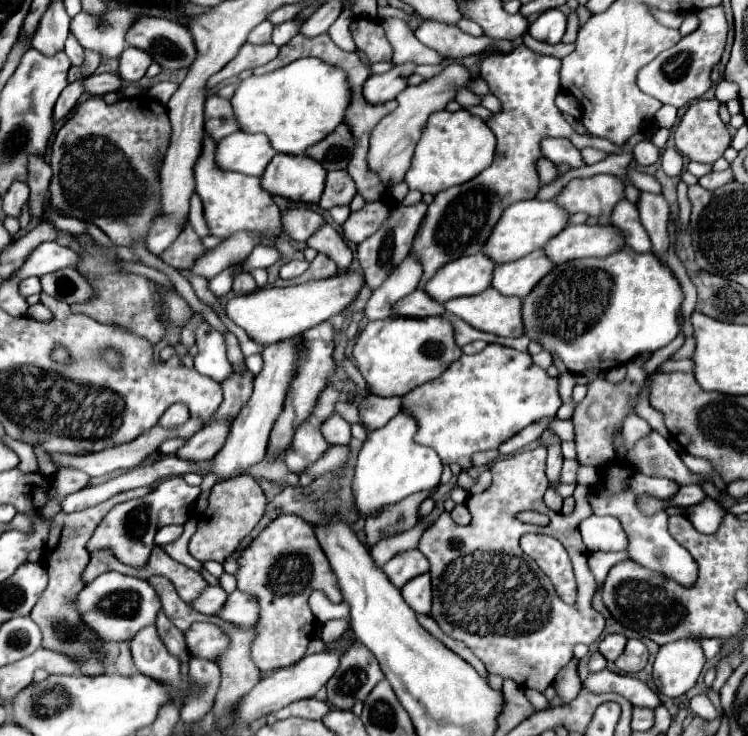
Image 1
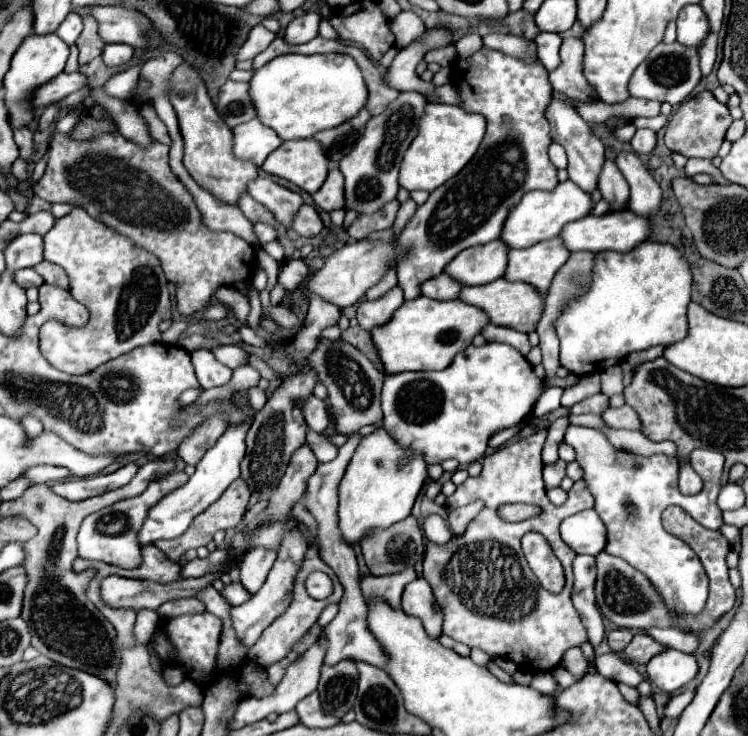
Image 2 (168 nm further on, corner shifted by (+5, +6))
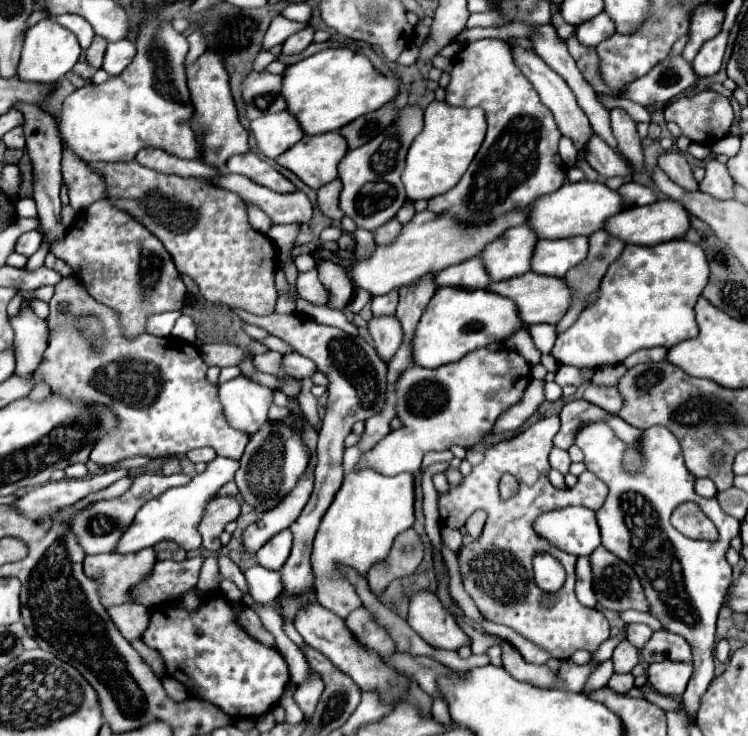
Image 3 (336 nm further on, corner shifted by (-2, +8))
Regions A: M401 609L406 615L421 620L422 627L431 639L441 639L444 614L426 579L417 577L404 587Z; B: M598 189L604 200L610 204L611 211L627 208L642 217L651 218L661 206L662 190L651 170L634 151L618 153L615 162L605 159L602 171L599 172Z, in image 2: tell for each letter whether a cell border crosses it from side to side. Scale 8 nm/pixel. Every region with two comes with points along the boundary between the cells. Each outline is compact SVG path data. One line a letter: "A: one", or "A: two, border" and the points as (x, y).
A: one
B: two, border (615, 162), (628, 185), (626, 207)

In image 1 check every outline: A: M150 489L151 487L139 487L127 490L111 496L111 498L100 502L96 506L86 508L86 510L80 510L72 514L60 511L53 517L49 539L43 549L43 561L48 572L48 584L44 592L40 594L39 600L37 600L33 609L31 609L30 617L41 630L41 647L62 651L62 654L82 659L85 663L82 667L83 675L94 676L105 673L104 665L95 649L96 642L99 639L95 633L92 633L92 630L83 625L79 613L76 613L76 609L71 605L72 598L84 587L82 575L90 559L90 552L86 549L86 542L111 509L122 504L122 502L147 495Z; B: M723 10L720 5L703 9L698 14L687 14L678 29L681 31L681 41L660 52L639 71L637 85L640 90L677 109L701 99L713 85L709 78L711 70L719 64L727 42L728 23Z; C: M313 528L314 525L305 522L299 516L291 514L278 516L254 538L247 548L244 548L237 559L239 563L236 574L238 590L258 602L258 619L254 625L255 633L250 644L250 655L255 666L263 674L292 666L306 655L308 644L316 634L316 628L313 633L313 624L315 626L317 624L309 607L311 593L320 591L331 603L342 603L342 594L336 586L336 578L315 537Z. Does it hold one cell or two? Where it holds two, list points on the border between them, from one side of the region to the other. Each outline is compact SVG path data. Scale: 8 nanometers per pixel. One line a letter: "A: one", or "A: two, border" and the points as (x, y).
A: one
B: two, border (697, 14), (698, 25), (682, 37)
C: one

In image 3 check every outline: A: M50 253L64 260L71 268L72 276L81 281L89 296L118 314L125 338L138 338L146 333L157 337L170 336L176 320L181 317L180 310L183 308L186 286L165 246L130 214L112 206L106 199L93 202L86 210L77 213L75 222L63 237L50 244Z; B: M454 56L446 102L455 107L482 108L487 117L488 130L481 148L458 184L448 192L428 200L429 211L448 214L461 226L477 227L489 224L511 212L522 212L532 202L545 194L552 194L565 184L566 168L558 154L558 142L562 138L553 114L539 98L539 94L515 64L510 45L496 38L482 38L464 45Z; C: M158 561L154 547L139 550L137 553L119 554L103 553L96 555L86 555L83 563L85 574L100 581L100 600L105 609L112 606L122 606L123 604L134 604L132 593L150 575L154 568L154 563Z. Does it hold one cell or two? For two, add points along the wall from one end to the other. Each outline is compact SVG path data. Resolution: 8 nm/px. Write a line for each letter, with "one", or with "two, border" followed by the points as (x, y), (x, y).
A: two, border (179, 311), (169, 310), (152, 314), (145, 321), (146, 332)
B: one
C: one

